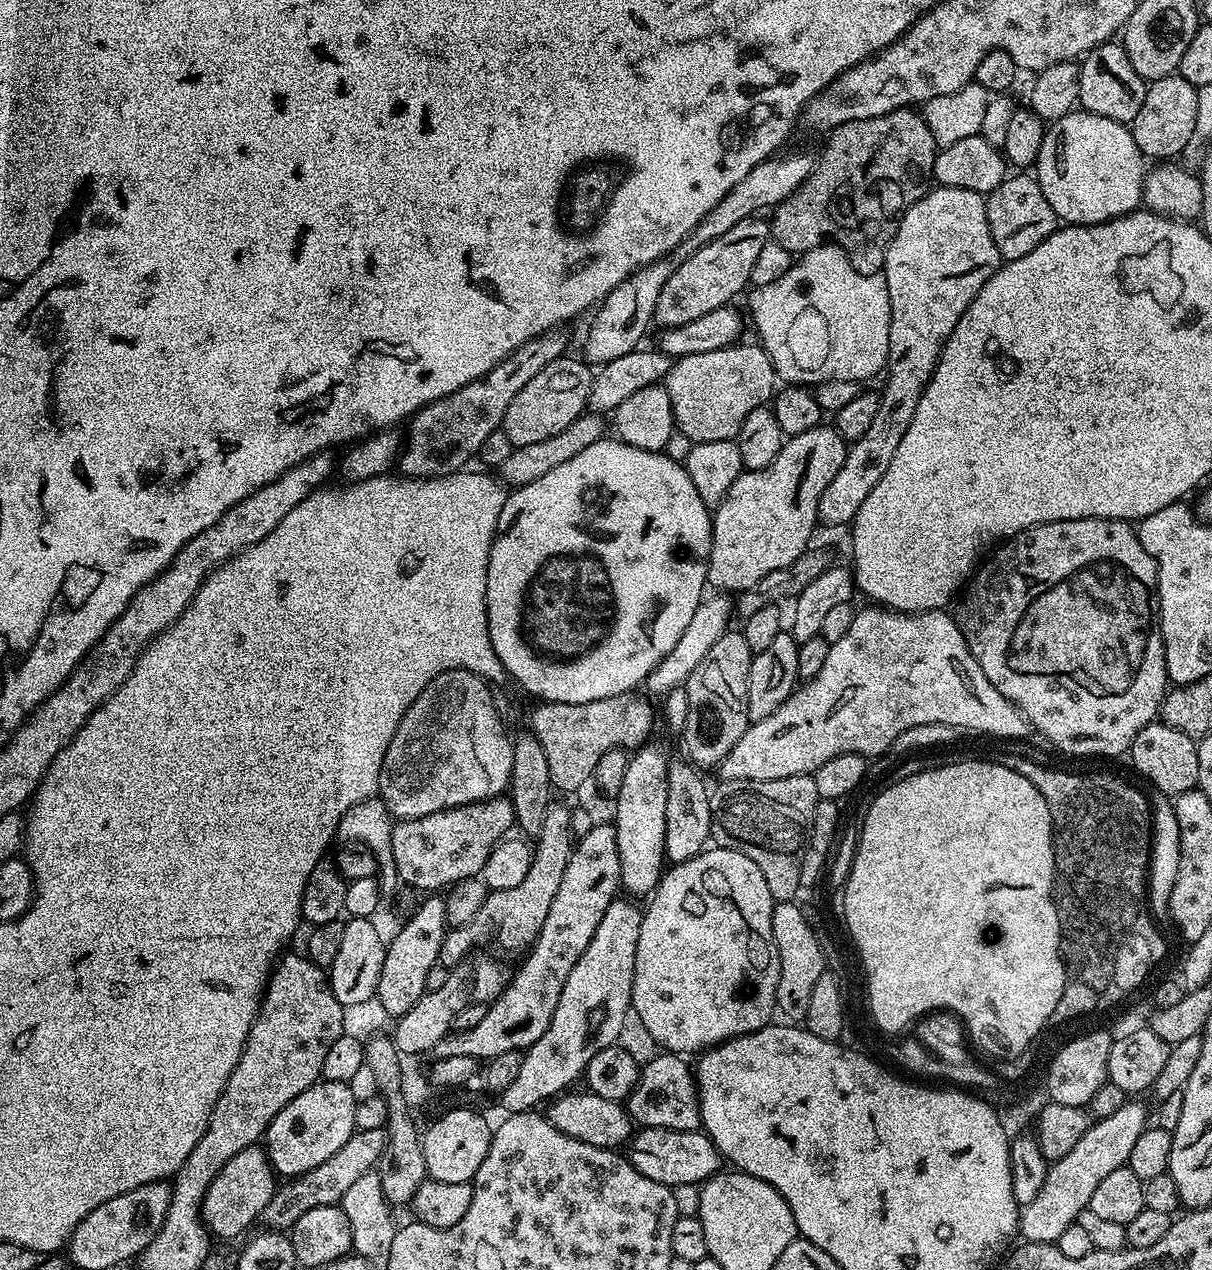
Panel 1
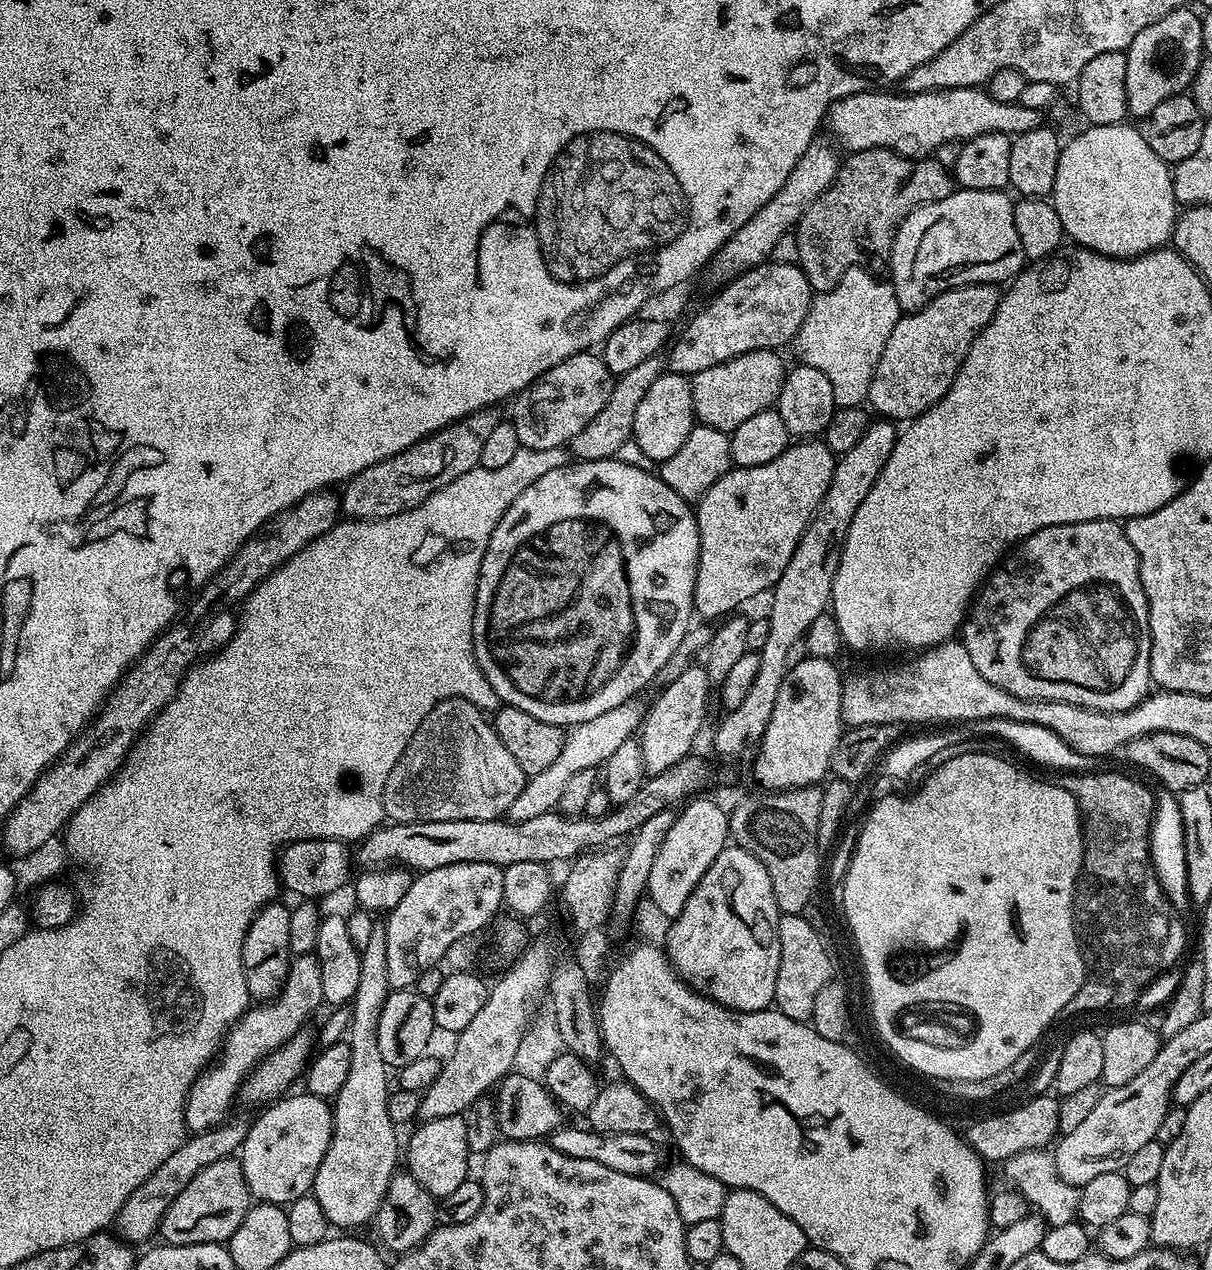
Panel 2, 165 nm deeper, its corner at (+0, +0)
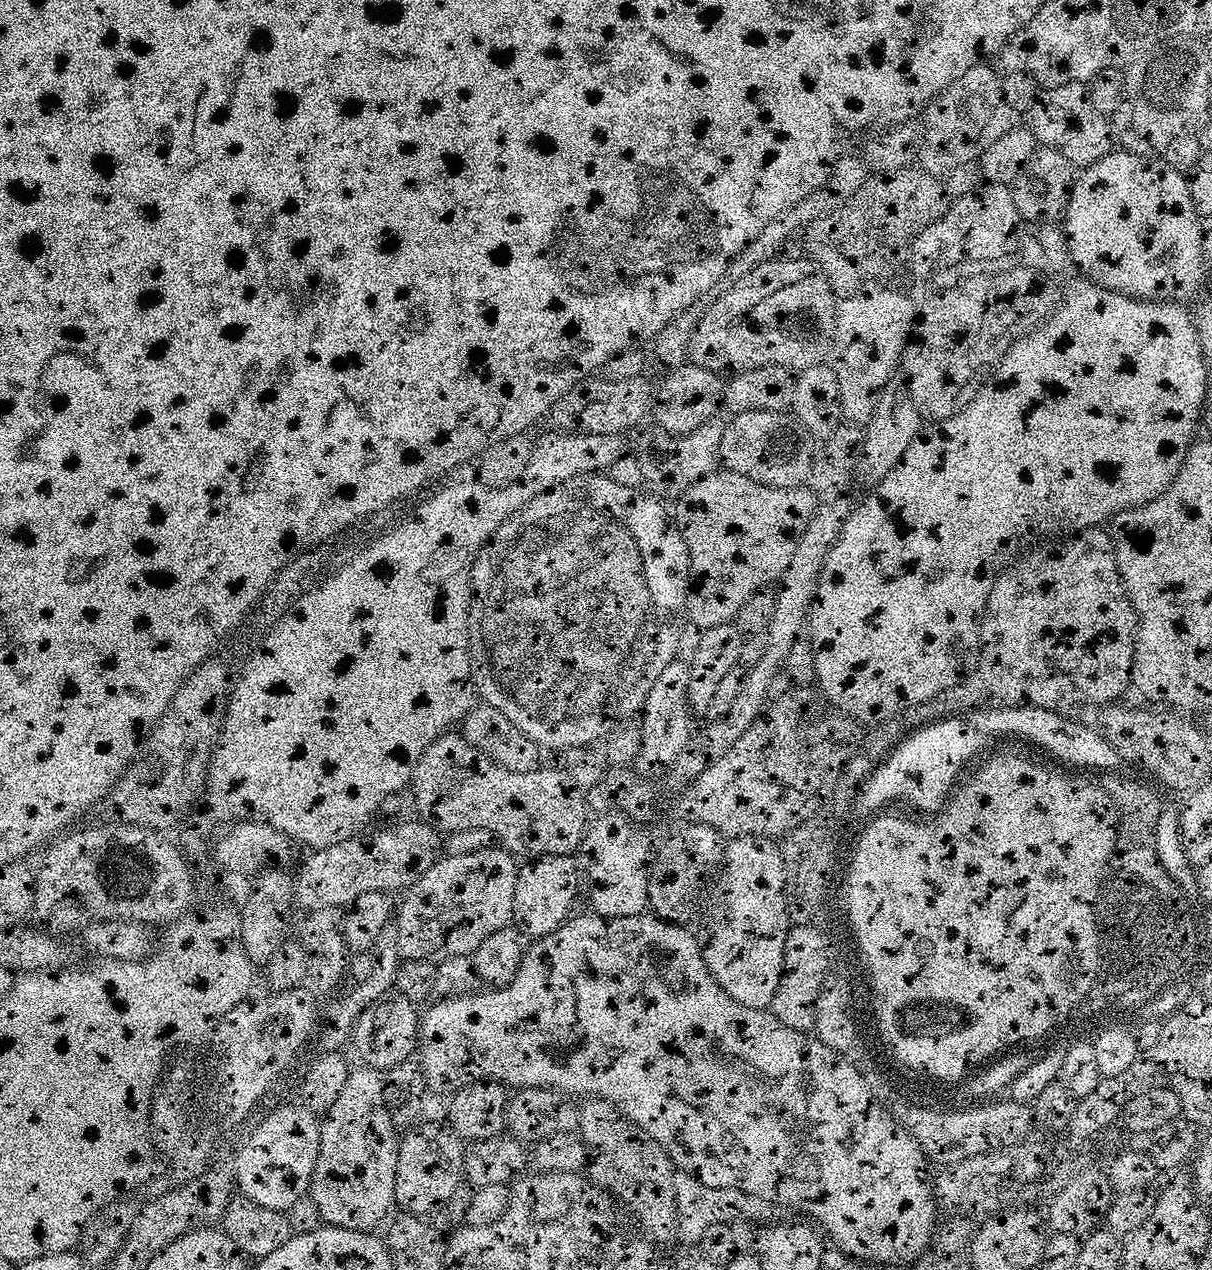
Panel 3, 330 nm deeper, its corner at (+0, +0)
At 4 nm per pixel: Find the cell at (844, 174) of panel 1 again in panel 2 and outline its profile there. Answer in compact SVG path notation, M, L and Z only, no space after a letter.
M867 148L847 158L849 160L841 163L840 172L832 187L826 189L824 194L811 204L794 229L798 242L798 263L806 274L813 293L816 294L830 291L842 278L845 270L857 267L863 261L860 260L863 256L891 253L896 231L905 215L922 204L938 202L954 190L953 177L932 158L913 163L908 157L899 156L889 148Z

